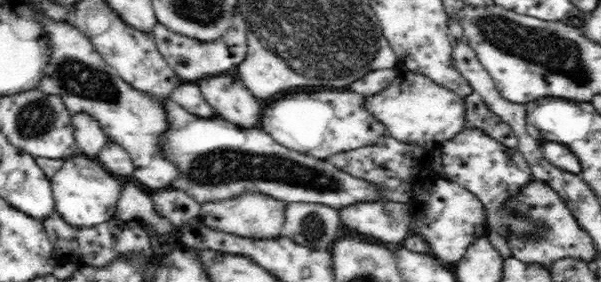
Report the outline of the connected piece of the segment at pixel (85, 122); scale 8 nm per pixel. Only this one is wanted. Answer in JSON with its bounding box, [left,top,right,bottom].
[72,112,109,158]

